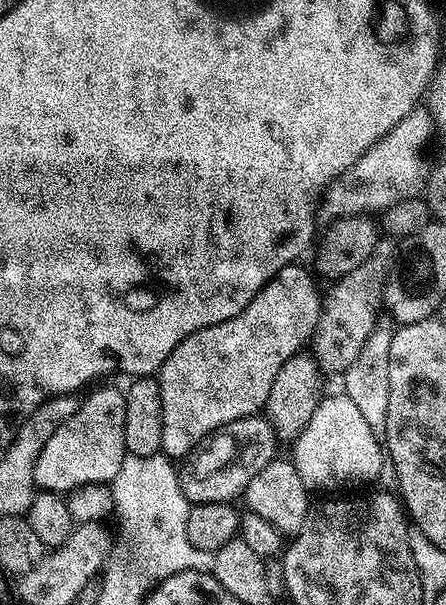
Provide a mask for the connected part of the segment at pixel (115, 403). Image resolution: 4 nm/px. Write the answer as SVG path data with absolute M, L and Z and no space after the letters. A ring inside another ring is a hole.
M102 386L95 388L100 390L92 389L92 394L80 401L77 412L73 412L73 416L69 416L53 436L49 436L41 456L37 456L35 485L40 491L70 492L80 490L82 486L102 486L110 484L117 472L121 472L121 464L128 455L125 448L125 393L115 386Z

